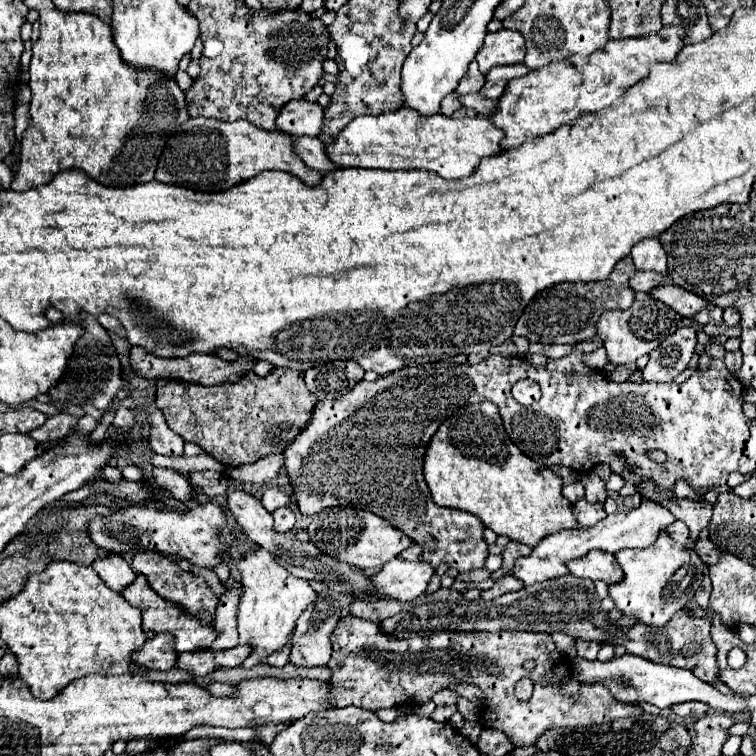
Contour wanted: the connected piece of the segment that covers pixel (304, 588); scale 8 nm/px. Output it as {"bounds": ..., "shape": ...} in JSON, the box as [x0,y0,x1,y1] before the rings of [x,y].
{"bounds":[238,548,316,668],"shape":[[[262,548],[246,550],[244,558],[238,562],[238,570],[242,574],[244,586],[238,610],[238,634],[240,644],[252,646],[252,652],[242,662],[242,668],[252,668],[262,664],[270,654],[282,650],[292,640],[296,620],[306,610],[306,606],[316,600],[316,592],[308,580],[292,576],[286,568],[274,562],[268,550]]]}

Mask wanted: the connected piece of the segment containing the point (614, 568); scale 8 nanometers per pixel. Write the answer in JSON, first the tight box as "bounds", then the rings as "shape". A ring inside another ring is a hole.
{"bounds":[568,550,622,584],"shape":[[[590,550],[582,558],[570,560],[568,564],[570,574],[578,578],[590,578],[590,580],[604,580],[606,584],[612,584],[620,580],[622,572],[620,566],[616,564],[616,556],[602,552],[602,550]]]}

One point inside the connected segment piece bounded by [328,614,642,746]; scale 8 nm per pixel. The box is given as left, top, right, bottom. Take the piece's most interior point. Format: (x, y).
(370, 668)

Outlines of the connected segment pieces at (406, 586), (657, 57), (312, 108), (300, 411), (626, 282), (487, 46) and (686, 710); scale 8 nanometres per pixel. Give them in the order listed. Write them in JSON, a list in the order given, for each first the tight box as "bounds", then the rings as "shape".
[{"bounds":[364,560,434,602],"shape":[[[390,560],[380,568],[380,572],[370,576],[370,588],[364,592],[364,600],[382,598],[412,602],[426,590],[432,574],[434,568],[424,562]]]},{"bounds":[486,28,684,150],"shape":[[[662,28],[660,34],[610,40],[604,48],[600,48],[600,52],[594,52],[592,56],[570,56],[566,60],[532,70],[522,78],[512,78],[506,84],[496,110],[486,116],[490,124],[504,132],[500,148],[508,150],[520,146],[526,138],[544,136],[562,124],[574,122],[580,114],[610,106],[614,100],[624,96],[632,84],[650,72],[650,64],[670,62],[684,46],[682,36],[684,32],[680,32],[680,28]]]},{"bounds":[278,98,324,136],"shape":[[[306,98],[288,102],[278,116],[278,128],[296,136],[320,136],[324,124],[324,108]]]},{"bounds":[156,368,316,466],"shape":[[[274,368],[264,378],[250,372],[242,382],[220,386],[172,384],[158,380],[156,406],[162,410],[168,428],[182,436],[184,442],[198,444],[224,466],[240,466],[252,464],[272,452],[282,454],[304,426],[308,426],[316,408],[316,398],[312,404],[312,394],[304,386],[302,372]]]},{"bounds":[514,258,634,344],"shape":[[[632,258],[620,260],[612,274],[600,282],[564,282],[556,284],[540,294],[536,294],[524,308],[520,320],[514,326],[514,336],[524,336],[530,342],[544,344],[578,344],[596,336],[596,322],[604,310],[628,308],[634,302],[634,290],[630,288],[630,278],[634,274]]]},{"bounds":[476,28,524,74],"shape":[[[502,28],[500,32],[488,32],[484,38],[484,48],[476,54],[476,62],[482,74],[488,74],[492,66],[520,64],[524,62],[524,38],[516,30]]]},{"bounds":[670,702,710,716],"shape":[[[684,702],[684,704],[674,704],[670,710],[678,716],[704,716],[710,712],[710,706],[704,702]]]}]

